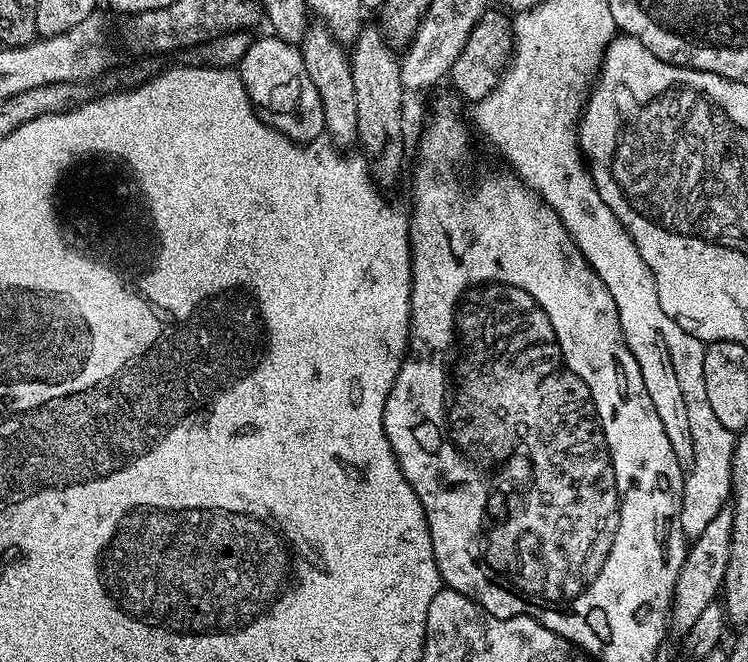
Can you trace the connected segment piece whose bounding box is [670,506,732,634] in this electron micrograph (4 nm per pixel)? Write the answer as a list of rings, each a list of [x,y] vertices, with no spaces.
[[[726,506],[718,510],[718,514],[714,514],[713,520],[706,525],[706,530],[702,530],[702,534],[691,541],[688,556],[682,562],[682,570],[678,570],[678,582],[674,586],[670,613],[670,628],[673,633],[688,633],[701,616],[702,610],[721,595],[731,545],[732,509]]]

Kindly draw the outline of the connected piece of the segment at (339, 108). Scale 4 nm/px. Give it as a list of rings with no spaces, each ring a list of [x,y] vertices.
[[[323,22],[309,23],[304,29],[304,36],[299,42],[300,57],[314,82],[314,90],[322,102],[324,130],[327,139],[337,146],[357,143],[358,106],[354,99],[354,78],[348,65],[349,53],[340,41],[332,37],[332,31]]]

